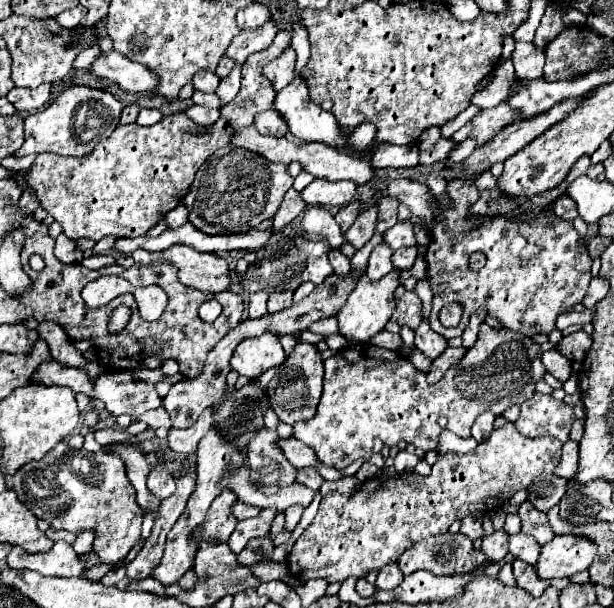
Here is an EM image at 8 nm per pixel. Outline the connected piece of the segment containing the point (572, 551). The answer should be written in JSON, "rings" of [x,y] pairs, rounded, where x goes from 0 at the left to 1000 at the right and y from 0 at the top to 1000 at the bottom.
{"rings":[[[920,878],[904,882],[881,901],[881,914],[871,928],[878,951],[897,954],[914,947],[933,947],[963,931],[972,914],[972,895],[953,882]]]}

